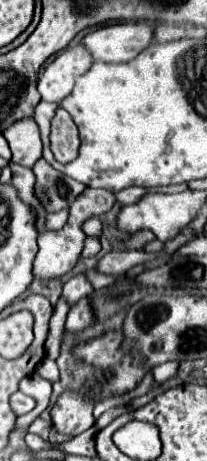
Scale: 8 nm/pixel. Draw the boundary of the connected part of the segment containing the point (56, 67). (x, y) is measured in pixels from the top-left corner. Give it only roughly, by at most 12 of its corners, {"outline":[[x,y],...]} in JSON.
{"outline":[[84,45],[66,47],[38,79],[44,101],[70,95],[94,59]]}

